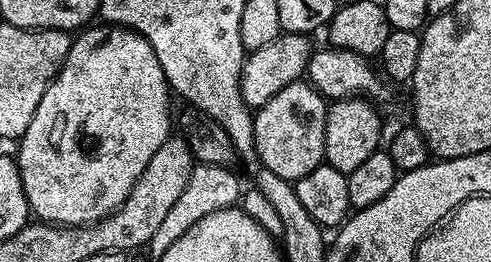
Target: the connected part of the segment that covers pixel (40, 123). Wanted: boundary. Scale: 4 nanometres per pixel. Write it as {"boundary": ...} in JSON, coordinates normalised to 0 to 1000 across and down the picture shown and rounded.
{"boundary":[[[179,99],[159,137],[163,149],[147,160],[128,260],[92,340],[59,492],[35,546],[43,706],[51,706],[65,824],[81,851],[116,866],[177,870],[234,817],[271,706],[279,706],[287,660],[295,660],[312,584],[328,569],[352,500],[352,363],[312,172],[261,103],[193,99]]]}

